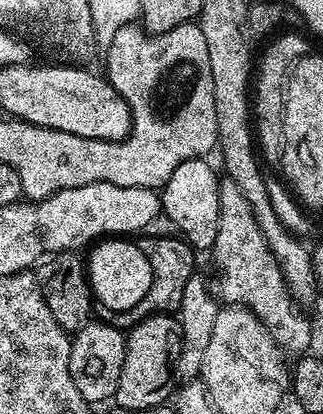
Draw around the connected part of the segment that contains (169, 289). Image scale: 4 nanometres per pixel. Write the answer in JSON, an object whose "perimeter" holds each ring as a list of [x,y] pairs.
{"perimeter":[[[140,237],[137,242],[141,252],[145,252],[145,260],[151,265],[151,287],[149,292],[137,304],[128,310],[104,310],[97,314],[98,321],[107,322],[110,326],[116,326],[121,331],[128,331],[141,320],[148,318],[150,314],[171,314],[178,311],[181,304],[181,296],[185,296],[185,284],[189,284],[191,275],[196,273],[196,251],[182,237],[155,238]]]}

